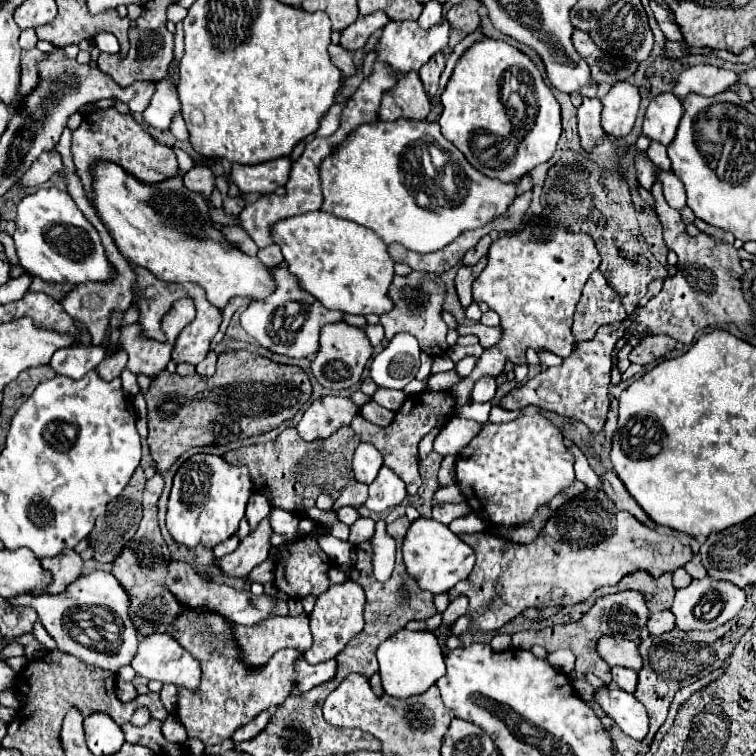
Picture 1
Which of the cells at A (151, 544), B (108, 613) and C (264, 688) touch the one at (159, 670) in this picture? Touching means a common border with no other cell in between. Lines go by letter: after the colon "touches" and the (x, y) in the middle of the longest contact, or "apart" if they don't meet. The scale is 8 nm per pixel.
A: touches (153, 633)
B: touches (135, 651)
C: touches (199, 664)

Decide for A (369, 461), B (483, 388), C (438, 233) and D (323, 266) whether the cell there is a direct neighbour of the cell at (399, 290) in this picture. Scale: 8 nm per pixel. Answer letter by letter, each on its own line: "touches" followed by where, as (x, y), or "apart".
A: apart
B: apart
C: apart
D: touches (390, 297)

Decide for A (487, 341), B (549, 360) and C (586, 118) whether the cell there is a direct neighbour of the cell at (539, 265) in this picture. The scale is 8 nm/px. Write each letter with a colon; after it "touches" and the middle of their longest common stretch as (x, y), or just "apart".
A: touches (498, 340)
B: touches (552, 353)
C: apart

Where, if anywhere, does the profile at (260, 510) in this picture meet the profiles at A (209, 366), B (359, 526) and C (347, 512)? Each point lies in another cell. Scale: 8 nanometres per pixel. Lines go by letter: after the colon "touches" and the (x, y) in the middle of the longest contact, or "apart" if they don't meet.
A: apart
B: apart
C: apart

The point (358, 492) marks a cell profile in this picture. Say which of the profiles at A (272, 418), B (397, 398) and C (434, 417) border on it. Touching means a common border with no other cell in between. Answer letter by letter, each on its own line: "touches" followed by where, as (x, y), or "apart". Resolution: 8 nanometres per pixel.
A: apart
B: apart
C: apart

